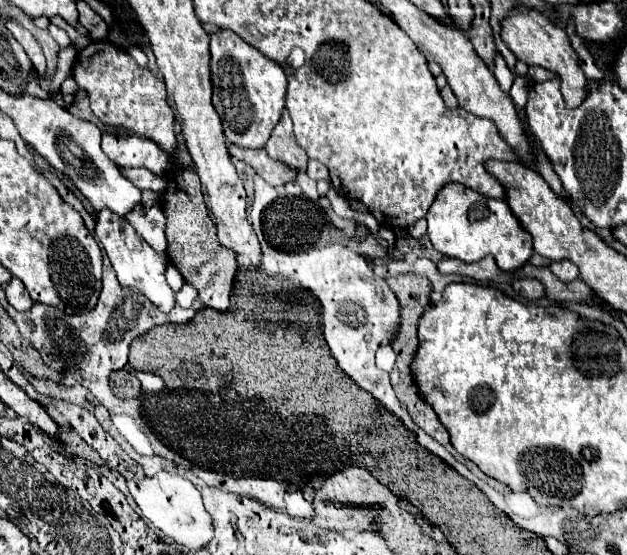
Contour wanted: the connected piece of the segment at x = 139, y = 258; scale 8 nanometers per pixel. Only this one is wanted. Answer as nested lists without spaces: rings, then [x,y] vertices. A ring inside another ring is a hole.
[[[108,209],[100,211],[96,215],[96,237],[102,243],[106,255],[110,257],[112,267],[118,275],[118,281],[124,287],[140,289],[164,313],[168,313],[174,307],[174,303],[176,303],[174,291],[170,289],[170,285],[166,283],[166,277],[164,277],[168,259],[164,255],[158,255],[126,219],[120,219],[120,215],[116,215]]]

